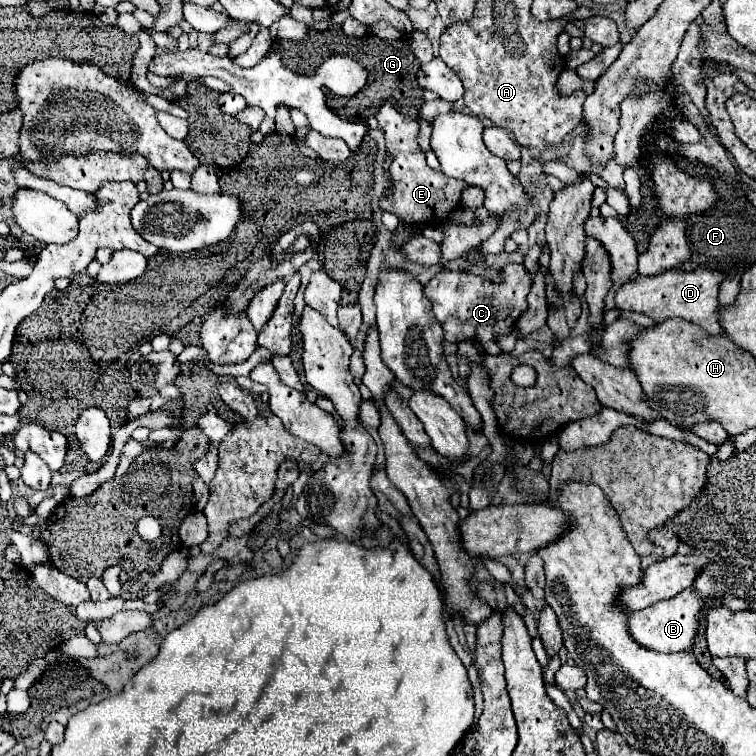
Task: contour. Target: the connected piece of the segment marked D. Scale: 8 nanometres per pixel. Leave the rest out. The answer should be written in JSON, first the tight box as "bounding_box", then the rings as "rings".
{"bounding_box":[615,267,731,335],"rings":[[[699,267],[689,273],[679,271],[665,271],[655,277],[637,277],[635,281],[627,281],[615,293],[615,303],[623,311],[637,311],[649,315],[655,323],[663,323],[671,317],[681,317],[705,329],[709,335],[721,335],[723,329],[719,325],[719,301],[717,293],[721,283],[731,273],[719,271],[713,267]]]}

